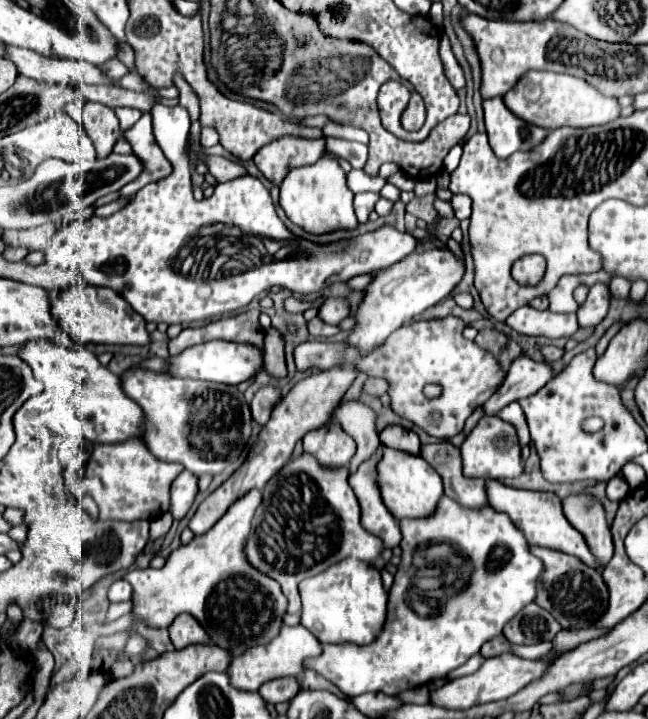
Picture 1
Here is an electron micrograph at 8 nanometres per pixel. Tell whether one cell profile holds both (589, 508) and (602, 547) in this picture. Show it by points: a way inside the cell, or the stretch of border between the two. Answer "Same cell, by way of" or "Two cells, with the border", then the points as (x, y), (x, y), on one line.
Same cell, by way of (597, 528)

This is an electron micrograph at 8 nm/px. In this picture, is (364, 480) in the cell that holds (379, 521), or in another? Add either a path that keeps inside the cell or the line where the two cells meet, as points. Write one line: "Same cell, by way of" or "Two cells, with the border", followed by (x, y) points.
Same cell, by way of (383, 519)

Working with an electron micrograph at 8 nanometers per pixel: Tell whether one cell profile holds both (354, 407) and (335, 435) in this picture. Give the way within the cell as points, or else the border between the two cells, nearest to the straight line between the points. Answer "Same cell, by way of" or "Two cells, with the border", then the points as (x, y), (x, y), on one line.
Two cells, with the border (331, 420), (338, 422), (344, 428), (344, 431), (349, 433), (356, 442), (357, 451), (352, 457), (349, 466)

